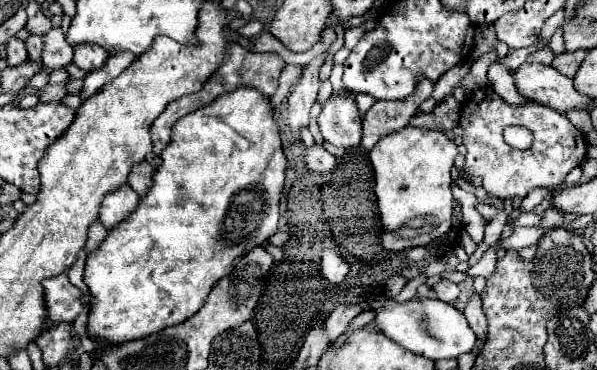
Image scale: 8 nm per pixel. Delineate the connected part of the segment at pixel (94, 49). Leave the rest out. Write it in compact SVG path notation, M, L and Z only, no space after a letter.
M80 43L74 49L74 65L78 65L84 71L100 69L108 59L108 51L96 43Z

